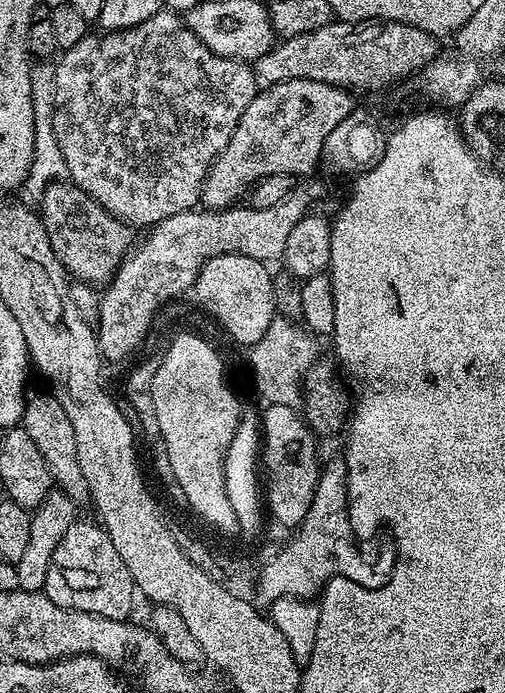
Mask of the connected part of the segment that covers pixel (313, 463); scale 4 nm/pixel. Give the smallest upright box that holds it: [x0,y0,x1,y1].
[262,404,322,529]

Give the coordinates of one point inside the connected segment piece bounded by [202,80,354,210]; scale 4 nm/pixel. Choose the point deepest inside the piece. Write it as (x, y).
(282, 133)

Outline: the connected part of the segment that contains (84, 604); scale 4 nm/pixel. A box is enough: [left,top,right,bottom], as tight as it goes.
[43,522,134,620]

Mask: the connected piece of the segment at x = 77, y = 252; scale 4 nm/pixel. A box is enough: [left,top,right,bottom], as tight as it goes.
[38,182,134,286]

